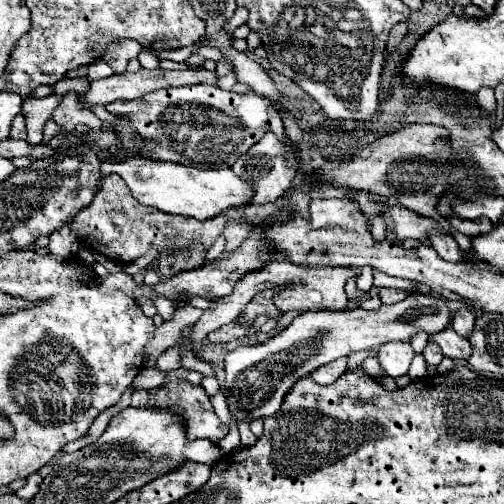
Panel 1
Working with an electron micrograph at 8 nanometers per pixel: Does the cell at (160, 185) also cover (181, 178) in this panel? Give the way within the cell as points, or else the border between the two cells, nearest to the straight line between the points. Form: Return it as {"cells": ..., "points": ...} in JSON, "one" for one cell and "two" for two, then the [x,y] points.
{"cells":"one","points":[[170,181]]}

